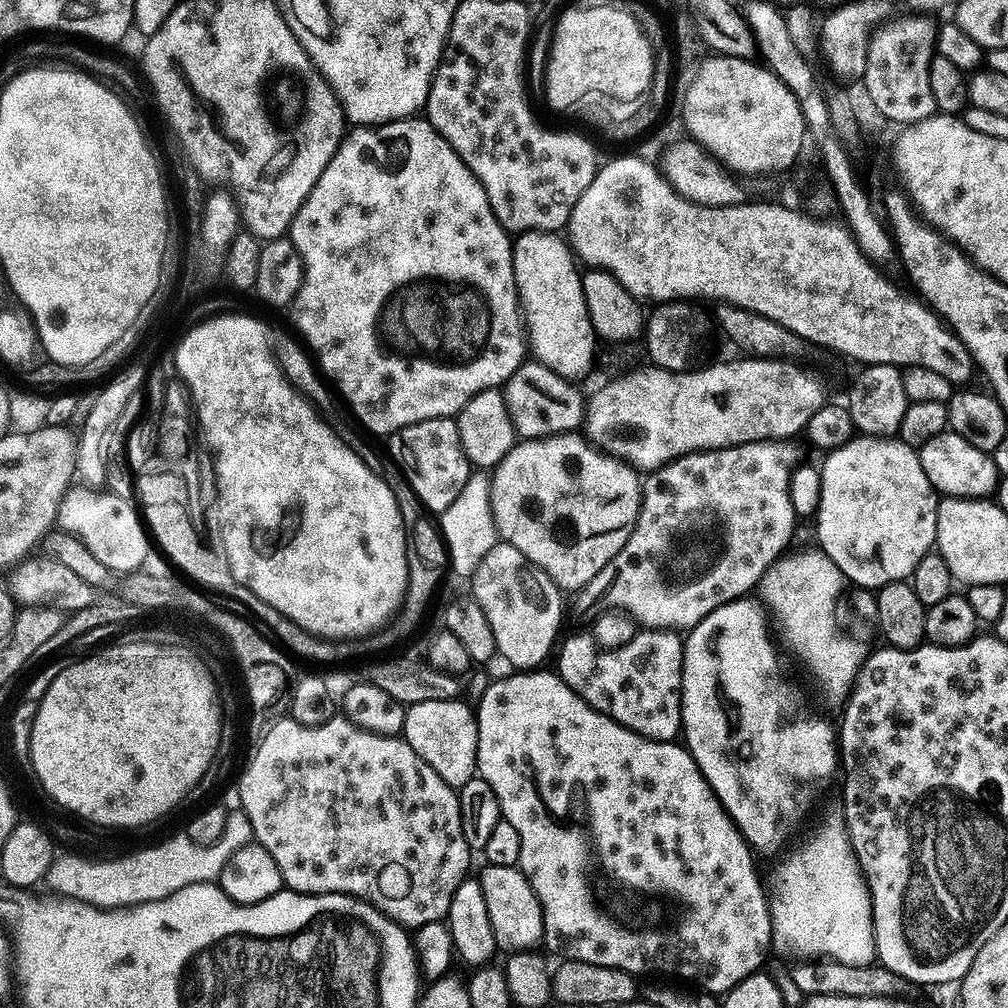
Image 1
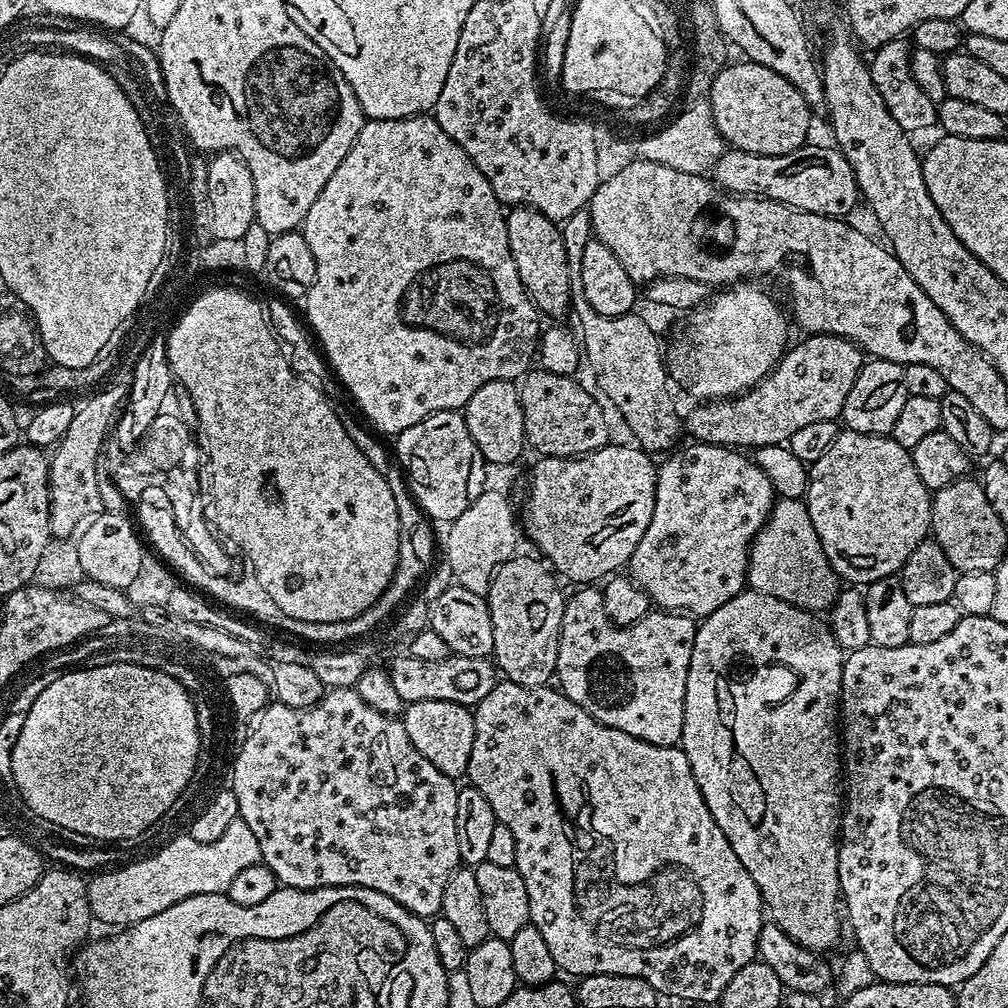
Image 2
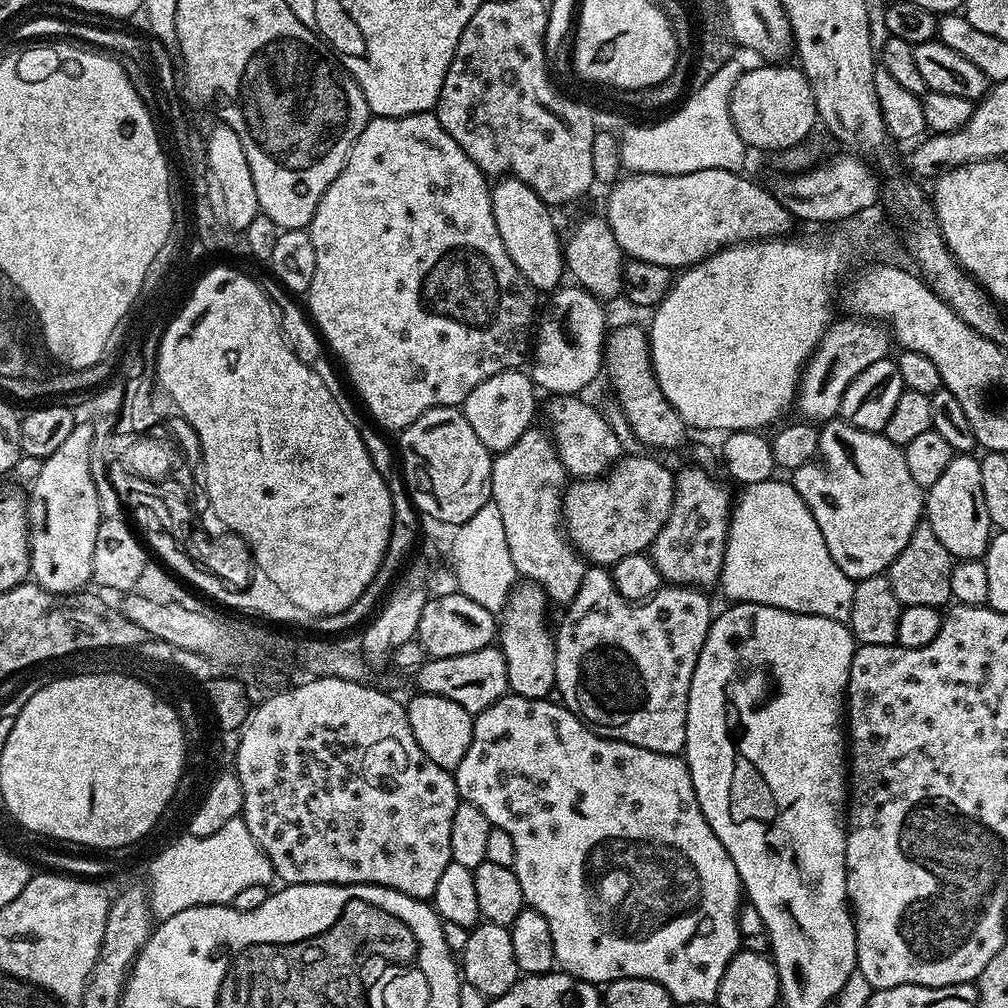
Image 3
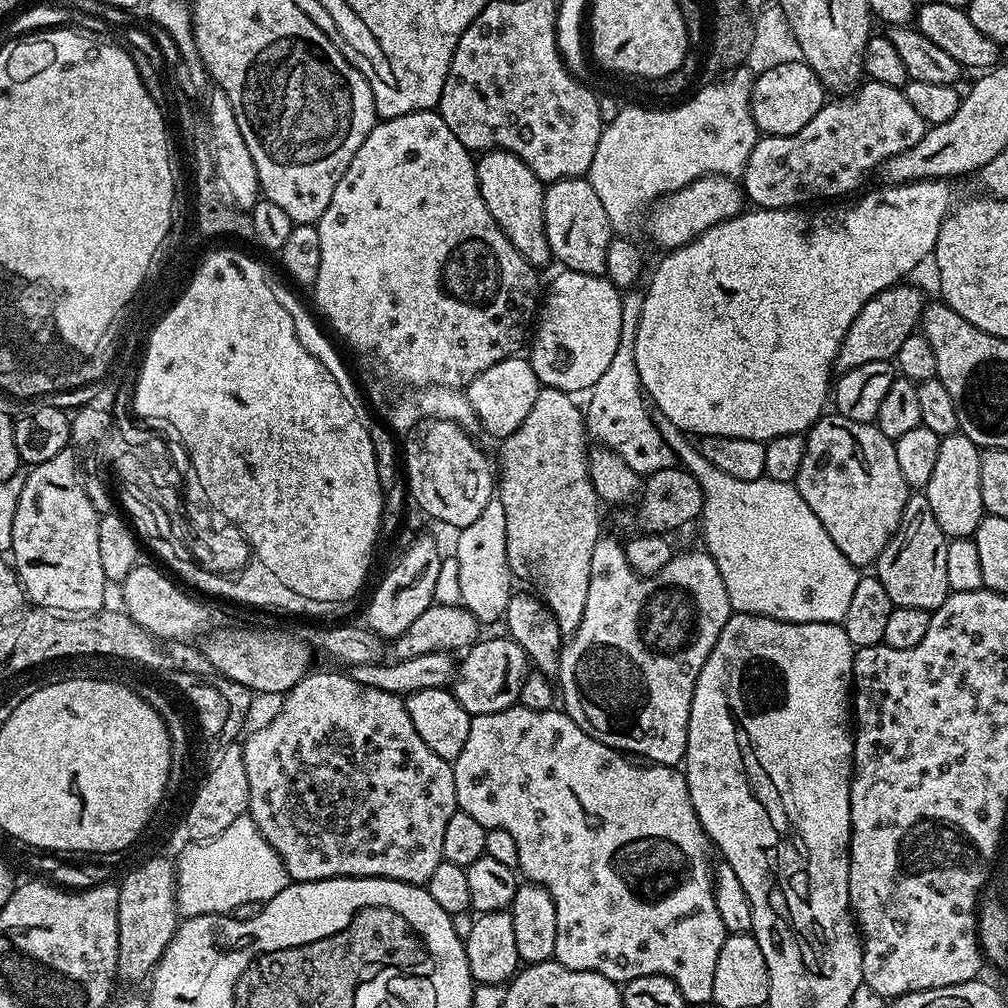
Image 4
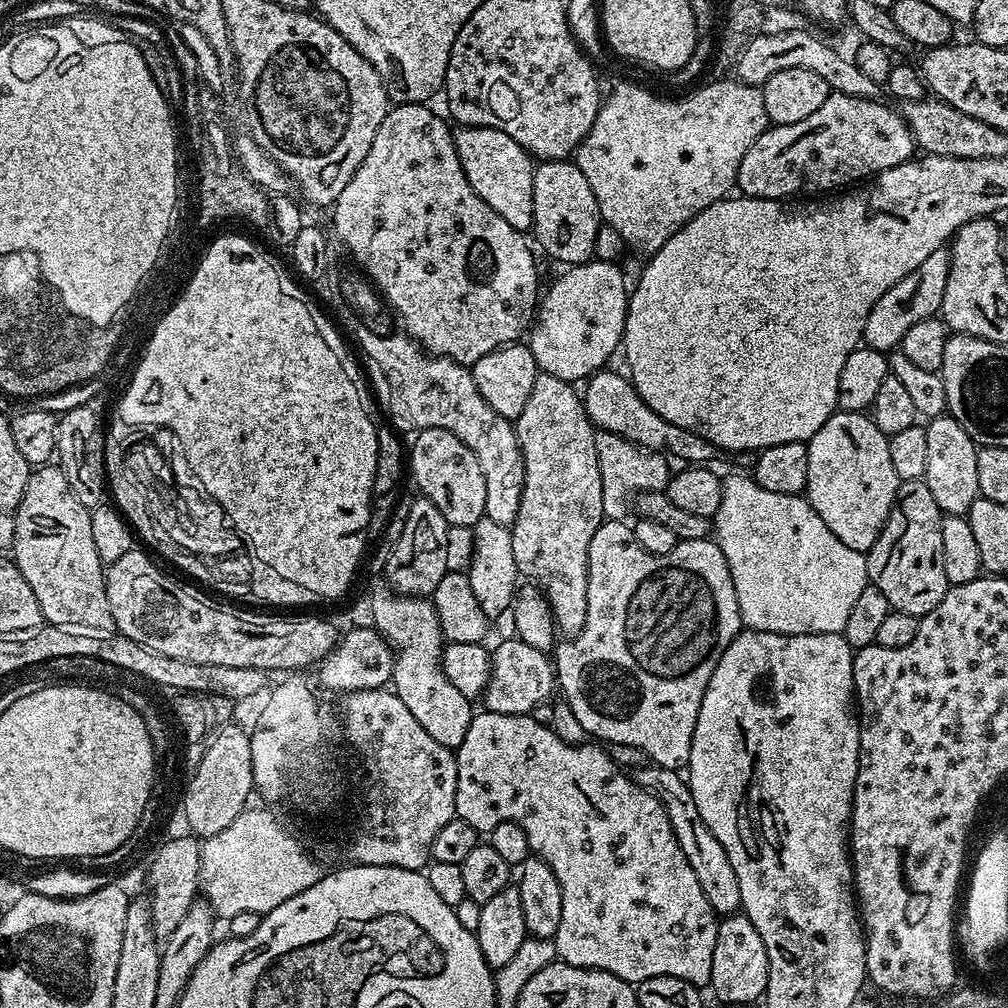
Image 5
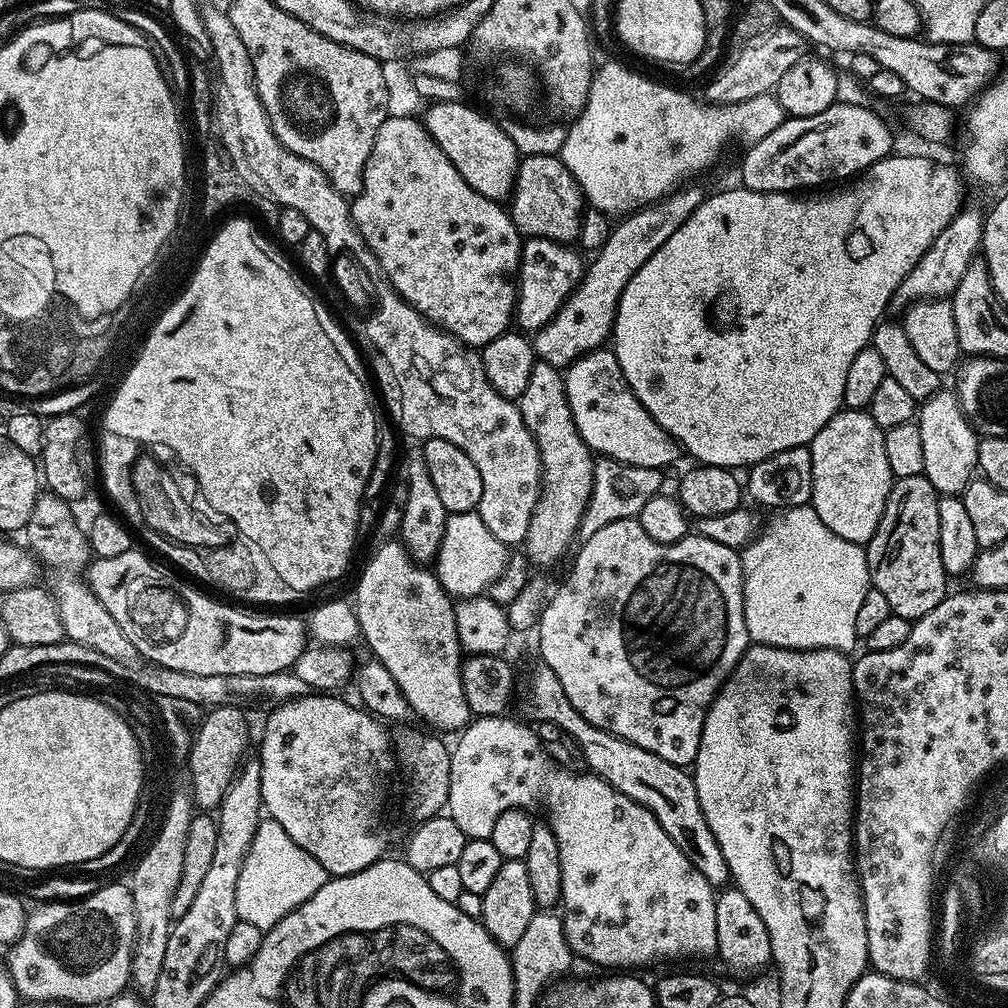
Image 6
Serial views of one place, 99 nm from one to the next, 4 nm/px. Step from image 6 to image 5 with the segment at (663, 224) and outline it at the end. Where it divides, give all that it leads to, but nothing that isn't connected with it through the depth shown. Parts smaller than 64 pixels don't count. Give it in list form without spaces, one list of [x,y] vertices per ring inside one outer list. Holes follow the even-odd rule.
[[[593,258],[585,264],[565,267],[561,271],[564,273],[547,286],[526,336],[541,373],[569,382],[584,382],[601,371],[615,352],[617,355],[624,338],[630,295],[620,266],[611,260]]]

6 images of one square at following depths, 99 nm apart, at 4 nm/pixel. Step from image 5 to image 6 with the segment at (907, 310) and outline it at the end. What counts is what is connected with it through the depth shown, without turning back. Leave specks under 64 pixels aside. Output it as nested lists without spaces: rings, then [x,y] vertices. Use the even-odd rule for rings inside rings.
[[[961,207],[958,215],[946,226],[946,230],[942,230],[938,234],[938,238],[934,238],[930,250],[926,250],[926,254],[922,254],[918,266],[914,266],[914,270],[910,270],[910,274],[906,274],[906,278],[898,286],[894,297],[897,309],[903,310],[909,304],[925,298],[951,297],[958,282],[962,282],[962,274],[966,274],[972,261],[977,259],[984,238],[985,213],[968,207]]]

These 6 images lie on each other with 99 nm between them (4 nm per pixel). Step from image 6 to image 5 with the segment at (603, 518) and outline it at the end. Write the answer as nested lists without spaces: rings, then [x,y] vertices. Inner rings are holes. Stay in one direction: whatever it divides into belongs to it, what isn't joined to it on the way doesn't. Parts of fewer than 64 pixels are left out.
[[[597,431],[598,468],[602,480],[602,510],[609,520],[624,520],[633,507],[633,498],[642,492],[664,492],[674,472],[663,451],[639,448],[634,442],[613,432]]]

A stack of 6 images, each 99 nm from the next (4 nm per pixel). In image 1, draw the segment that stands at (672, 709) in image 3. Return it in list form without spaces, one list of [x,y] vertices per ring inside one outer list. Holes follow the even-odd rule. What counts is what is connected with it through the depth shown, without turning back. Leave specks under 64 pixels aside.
[[[667,628],[640,630],[633,640],[626,642],[626,646],[603,650],[598,650],[591,631],[566,636],[558,648],[558,675],[594,710],[648,740],[675,741],[681,735],[680,683],[684,669],[684,640],[679,631]]]

